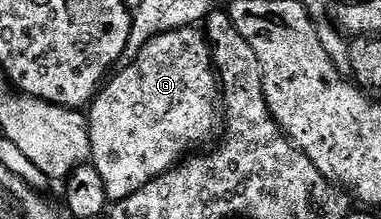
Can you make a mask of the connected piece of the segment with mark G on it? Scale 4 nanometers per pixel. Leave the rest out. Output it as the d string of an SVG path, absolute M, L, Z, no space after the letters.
M188 27L177 30L169 30L151 39L149 43L138 53L138 57L133 62L126 64L122 68L122 73L114 72L112 76L104 82L103 88L93 98L87 109L89 118L89 138L93 155L91 163L99 171L100 178L103 179L103 187L107 191L110 202L116 203L135 195L147 183L151 183L159 175L163 175L168 169L172 169L190 151L197 151L200 145L205 145L213 137L213 128L219 125L219 78L213 63L213 50L210 49L208 40L200 28Z

